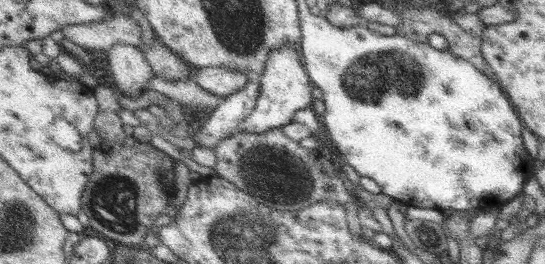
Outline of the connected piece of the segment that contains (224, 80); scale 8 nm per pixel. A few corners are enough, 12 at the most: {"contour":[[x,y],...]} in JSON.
{"contour":[[223,67],[195,71],[194,83],[224,97],[252,75]]}

